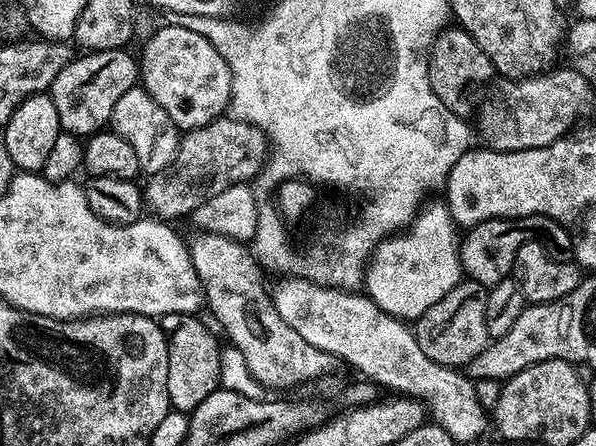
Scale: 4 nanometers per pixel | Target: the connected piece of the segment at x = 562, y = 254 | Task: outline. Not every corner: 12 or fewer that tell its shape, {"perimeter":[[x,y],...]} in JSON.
{"perimeter":[[498,217],[462,234],[459,264],[485,287],[508,280],[517,247],[572,260],[571,231],[548,217]]}

